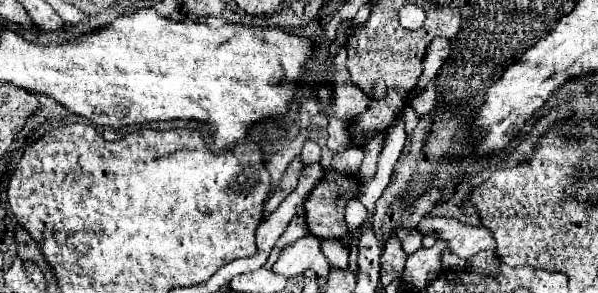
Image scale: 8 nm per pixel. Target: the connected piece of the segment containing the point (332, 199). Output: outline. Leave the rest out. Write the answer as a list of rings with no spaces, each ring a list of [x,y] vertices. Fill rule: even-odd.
[[[328,173],[310,193],[306,207],[306,223],[312,233],[324,239],[340,239],[346,235],[344,205],[356,197],[360,183],[356,177]]]

